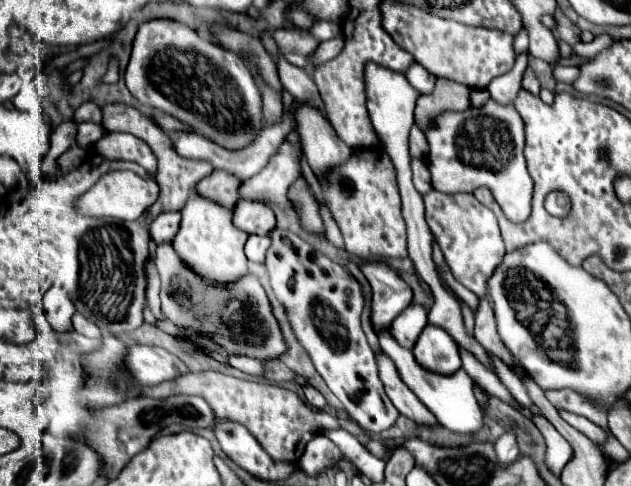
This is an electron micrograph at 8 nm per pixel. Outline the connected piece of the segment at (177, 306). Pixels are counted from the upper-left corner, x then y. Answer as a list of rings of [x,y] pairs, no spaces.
[[[161,243],[155,253],[155,267],[161,279],[161,313],[175,325],[207,339],[217,341],[227,355],[243,355],[259,361],[279,359],[285,351],[285,339],[271,311],[271,303],[259,279],[251,273],[229,285],[213,285],[205,277],[197,277],[181,263],[173,243]]]

